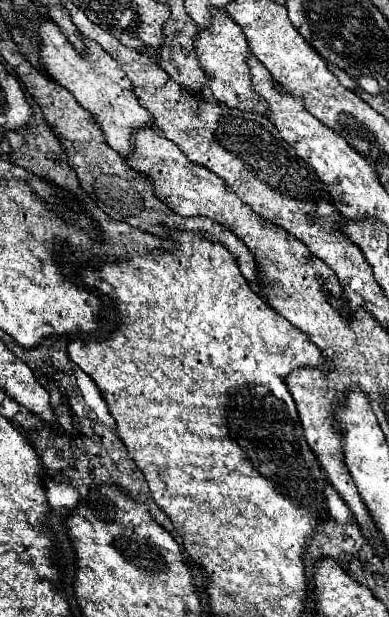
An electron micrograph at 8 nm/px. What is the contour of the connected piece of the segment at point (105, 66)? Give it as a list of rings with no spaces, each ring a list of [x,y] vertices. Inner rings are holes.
[[[42,22],[40,24],[40,42],[42,42],[42,62],[46,66],[46,70],[50,72],[50,76],[60,84],[64,86],[68,92],[72,92],[72,96],[78,100],[78,104],[88,110],[100,124],[102,132],[106,134],[106,142],[122,156],[122,158],[128,158],[132,152],[134,152],[134,134],[136,130],[142,130],[142,128],[152,128],[156,130],[154,126],[154,116],[140,106],[136,94],[134,94],[134,86],[132,82],[128,82],[128,78],[122,74],[122,68],[118,66],[118,62],[114,62],[114,58],[110,58],[106,54],[106,50],[102,50],[102,46],[94,40],[86,40],[86,54],[80,56],[80,52],[74,50],[74,46],[66,40],[66,36],[58,30],[58,26],[54,22]]]

